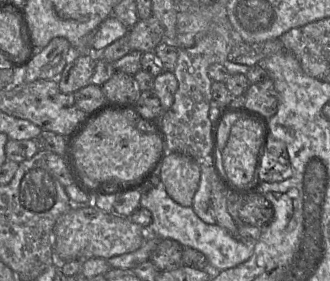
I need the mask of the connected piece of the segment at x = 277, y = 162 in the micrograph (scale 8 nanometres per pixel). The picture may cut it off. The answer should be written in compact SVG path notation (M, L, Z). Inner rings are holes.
M269 135L266 149L261 158L259 178L261 182L280 182L292 175L292 166L283 141Z

